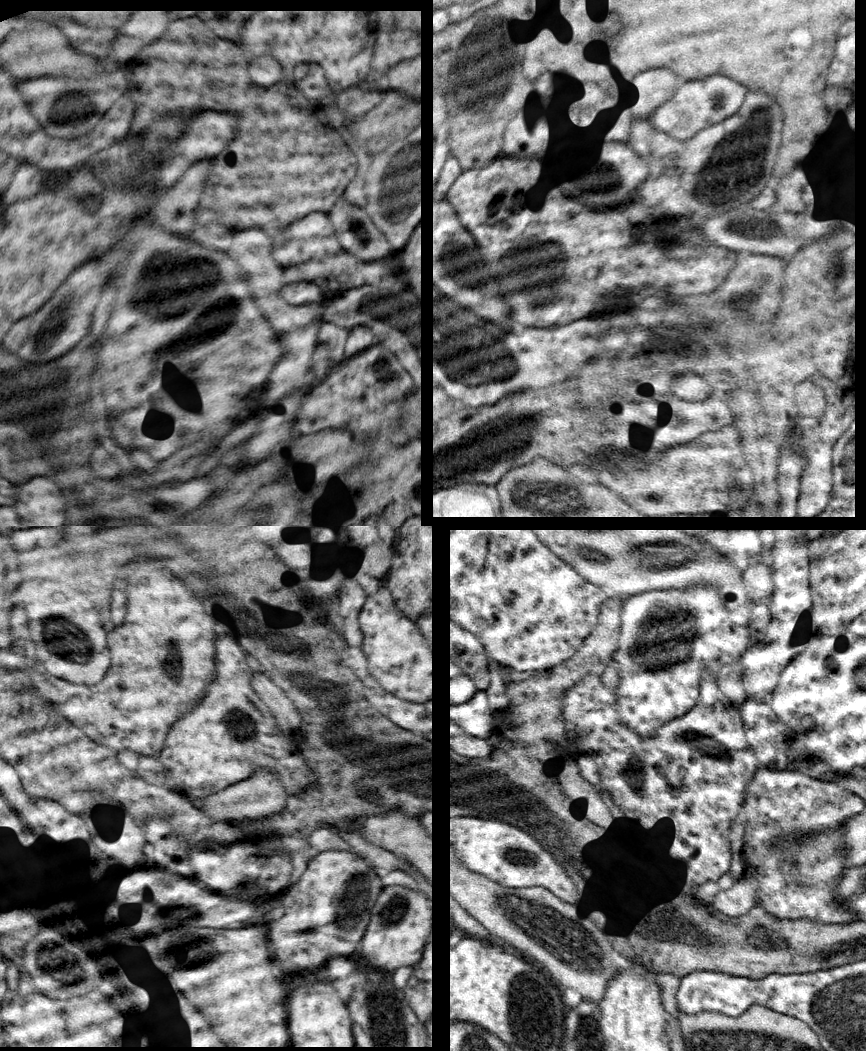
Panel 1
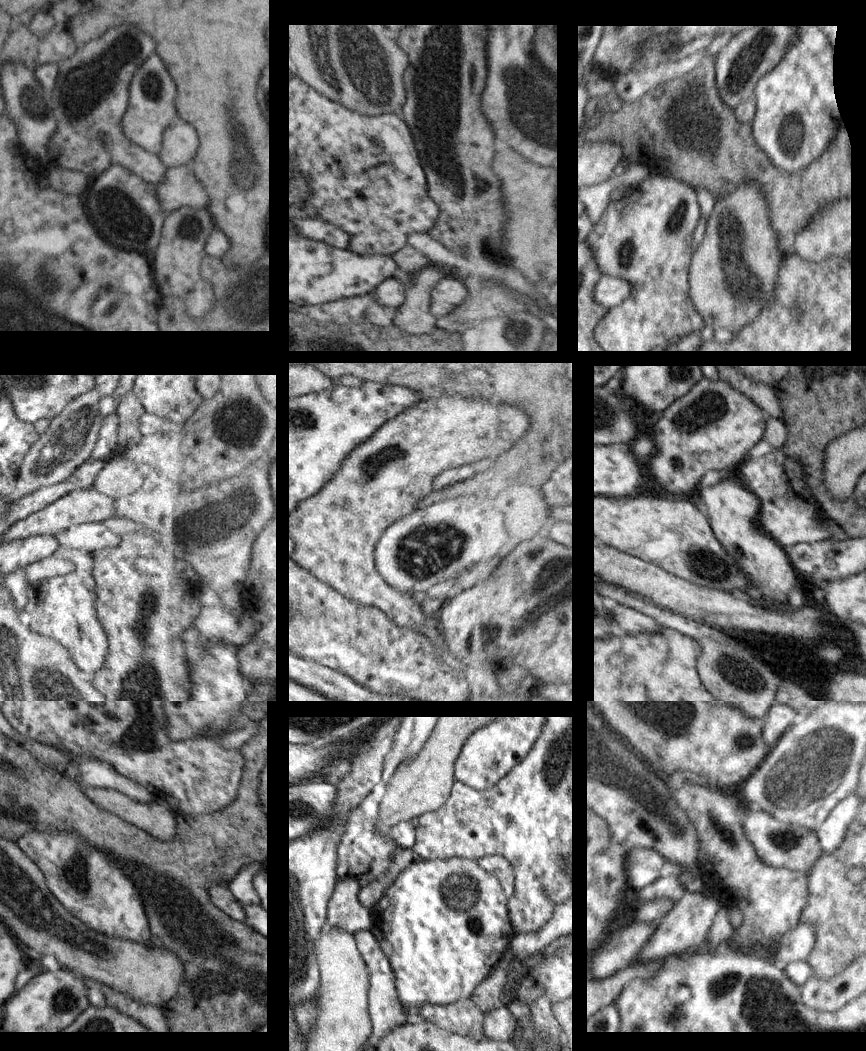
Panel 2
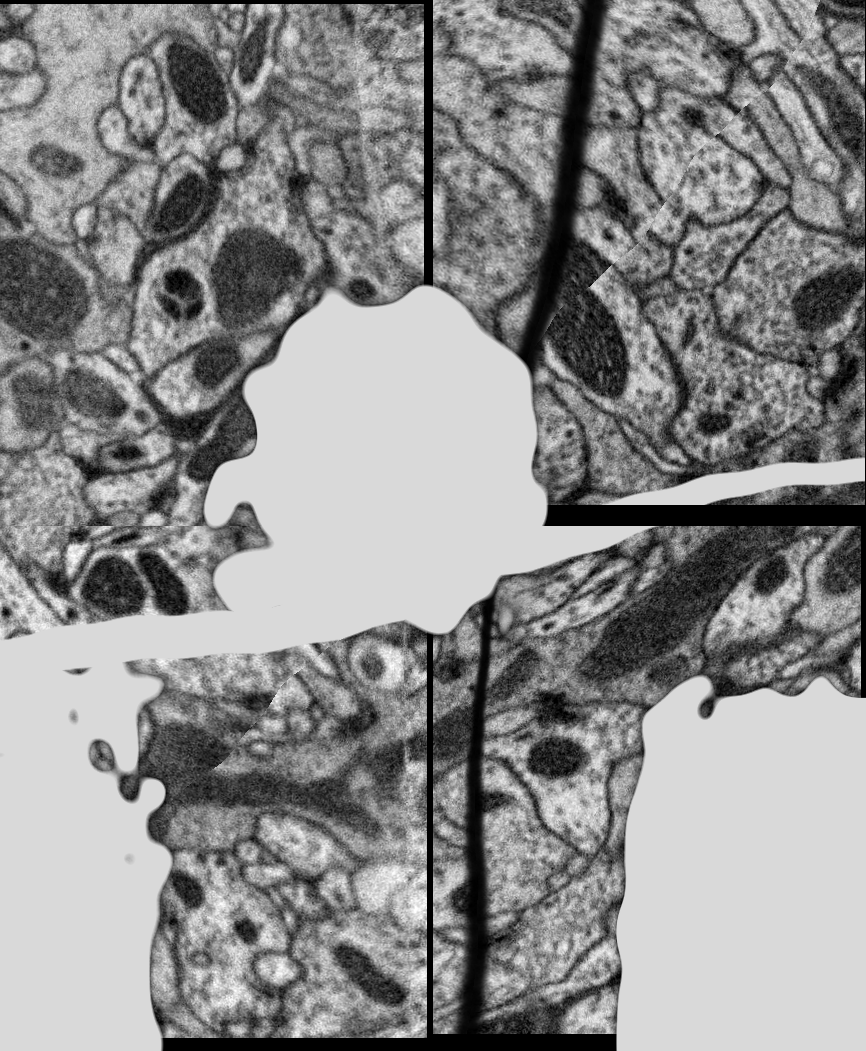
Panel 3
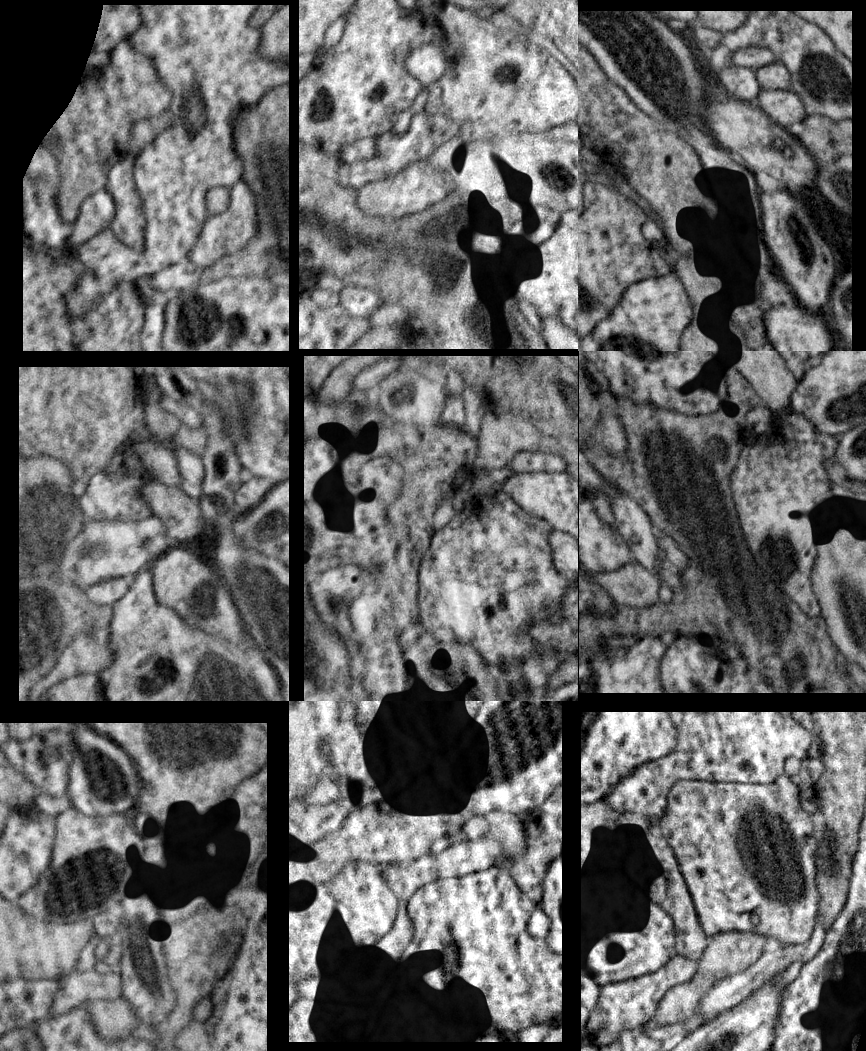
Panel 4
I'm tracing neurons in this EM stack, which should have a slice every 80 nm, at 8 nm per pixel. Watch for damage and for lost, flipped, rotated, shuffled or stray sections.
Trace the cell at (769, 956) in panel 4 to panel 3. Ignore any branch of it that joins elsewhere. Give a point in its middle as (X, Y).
(775, 37)

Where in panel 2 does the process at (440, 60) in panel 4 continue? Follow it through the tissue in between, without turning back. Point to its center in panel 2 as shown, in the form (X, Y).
(612, 291)

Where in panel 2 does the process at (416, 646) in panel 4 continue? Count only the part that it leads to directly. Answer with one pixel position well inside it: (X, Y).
(334, 37)

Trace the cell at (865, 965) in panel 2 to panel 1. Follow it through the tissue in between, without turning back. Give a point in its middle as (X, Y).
(175, 208)

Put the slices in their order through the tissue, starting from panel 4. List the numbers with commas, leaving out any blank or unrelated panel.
4, 3, 1, 2

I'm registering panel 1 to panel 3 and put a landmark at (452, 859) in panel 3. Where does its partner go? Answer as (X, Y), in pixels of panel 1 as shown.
(92, 613)

